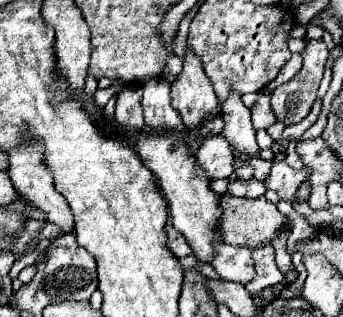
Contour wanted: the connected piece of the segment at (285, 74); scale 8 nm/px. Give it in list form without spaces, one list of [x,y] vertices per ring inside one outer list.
[[[293,54],[291,56],[291,60],[281,68],[281,72],[279,72],[279,76],[267,86],[269,90],[275,90],[277,86],[281,86],[283,82],[287,82],[287,80],[291,80],[299,70],[301,70],[301,64],[303,64],[303,58],[301,58],[301,54]]]

